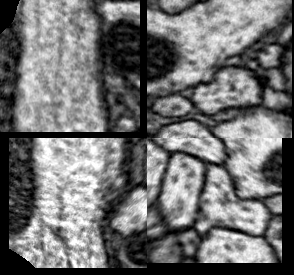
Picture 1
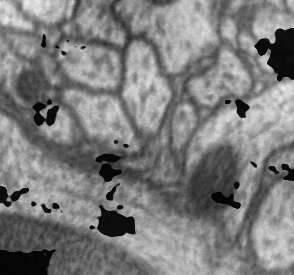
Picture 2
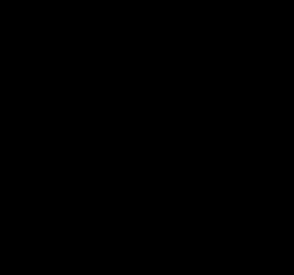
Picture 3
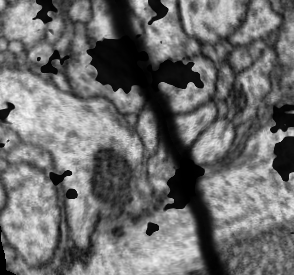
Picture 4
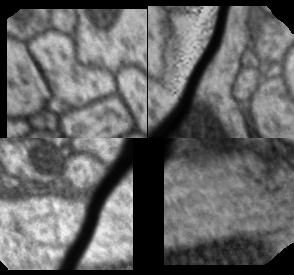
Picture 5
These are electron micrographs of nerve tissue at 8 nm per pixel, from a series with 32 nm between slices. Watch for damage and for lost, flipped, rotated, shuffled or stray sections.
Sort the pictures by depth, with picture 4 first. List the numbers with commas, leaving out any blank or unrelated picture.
4, 2, 5, 1

